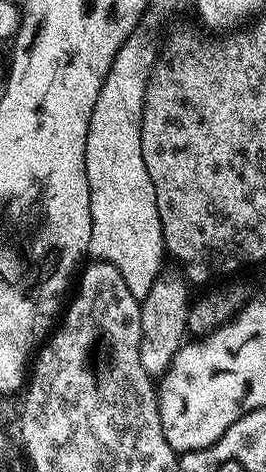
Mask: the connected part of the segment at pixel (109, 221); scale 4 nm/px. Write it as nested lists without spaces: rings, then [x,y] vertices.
[[[148,24],[142,25],[139,32],[134,32],[113,58],[113,67],[109,69],[103,80],[99,100],[95,100],[95,108],[91,112],[85,153],[85,171],[91,196],[89,254],[98,262],[106,262],[119,268],[119,276],[123,276],[127,288],[131,288],[131,296],[139,300],[145,298],[147,292],[151,292],[151,284],[163,269],[161,261],[167,258],[159,208],[155,204],[155,184],[151,184],[151,176],[147,176],[147,164],[143,164],[141,147],[141,117],[145,86],[149,83],[149,71],[155,61],[152,34],[153,30]]]

